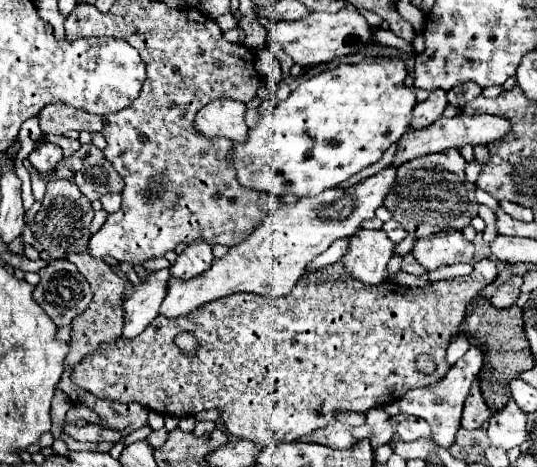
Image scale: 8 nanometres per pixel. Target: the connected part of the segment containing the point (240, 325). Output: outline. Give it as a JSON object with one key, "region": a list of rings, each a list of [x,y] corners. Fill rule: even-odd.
{"region":[[[481,259],[475,263],[471,275],[437,281],[435,293],[431,285],[415,289],[401,287],[393,281],[363,285],[345,273],[345,265],[333,263],[317,271],[305,271],[301,281],[285,297],[235,293],[205,303],[185,317],[167,319],[159,315],[133,341],[121,337],[115,343],[101,345],[99,351],[75,365],[73,381],[101,399],[141,403],[151,411],[181,419],[215,409],[221,413],[221,421],[231,435],[253,441],[259,447],[293,443],[337,421],[341,411],[367,413],[371,407],[399,401],[409,389],[439,381],[449,371],[445,351],[465,317],[467,303],[495,277],[495,263]],[[181,331],[197,335],[201,349],[195,355],[185,355],[175,347],[175,335]],[[419,355],[431,355],[437,369],[433,373],[421,373],[417,369]]]}

